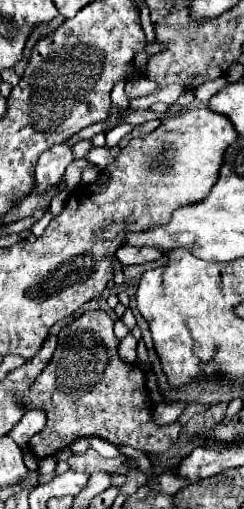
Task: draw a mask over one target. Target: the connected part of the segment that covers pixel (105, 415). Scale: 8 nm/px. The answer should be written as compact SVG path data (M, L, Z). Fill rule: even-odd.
M103 310L85 312L59 332L59 344L53 358L33 382L33 388L17 398L25 410L45 410L47 414L45 428L29 442L31 454L37 458L55 456L69 448L73 440L89 436L99 436L115 446L129 444L155 454L165 454L177 442L181 426L153 424L145 374L137 364L125 364L117 356L117 344L113 320Z

